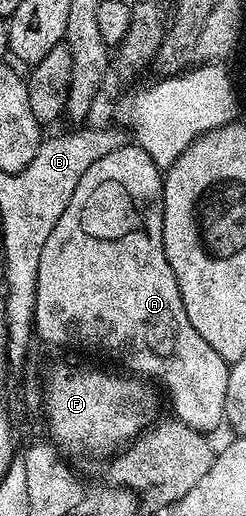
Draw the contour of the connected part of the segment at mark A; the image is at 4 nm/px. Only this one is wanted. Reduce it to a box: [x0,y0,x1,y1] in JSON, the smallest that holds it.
[33,143,230,435]

